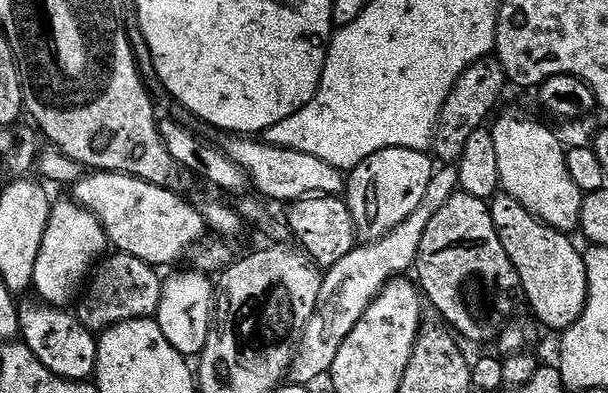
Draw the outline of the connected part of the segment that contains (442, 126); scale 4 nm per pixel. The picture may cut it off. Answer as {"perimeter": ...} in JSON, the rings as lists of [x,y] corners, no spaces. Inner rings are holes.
{"perimeter":[[[498,58],[473,62],[473,66],[469,66],[469,70],[461,74],[461,78],[457,78],[449,98],[445,98],[445,106],[435,127],[433,156],[436,161],[443,160],[439,162],[447,166],[458,165],[473,130],[482,128],[488,123],[487,115],[498,106],[506,88],[509,88],[509,81]]]}

